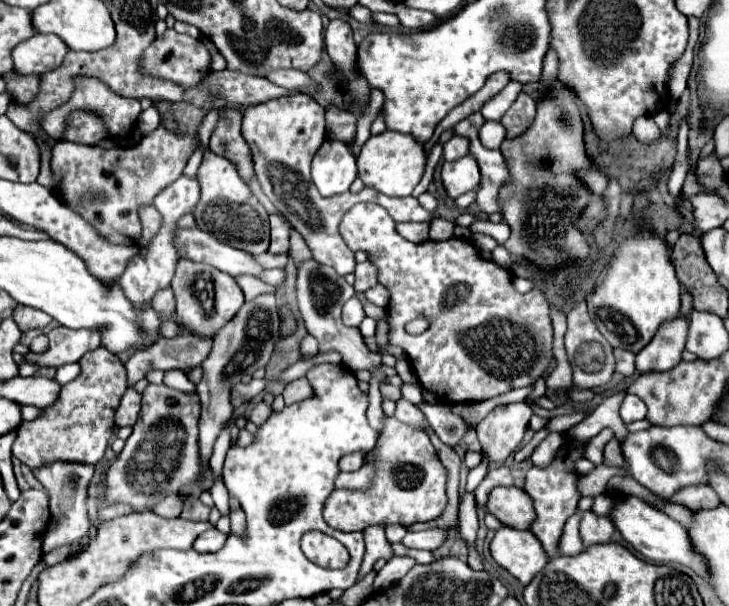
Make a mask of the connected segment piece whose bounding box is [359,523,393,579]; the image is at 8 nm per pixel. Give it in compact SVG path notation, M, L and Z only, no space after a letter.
M385 523L381 525L373 525L373 527L367 527L363 531L365 535L365 559L363 559L363 565L361 565L361 573L359 573L359 579L363 579L375 565L377 559L385 559L389 561L393 555L391 555L391 545L389 541L385 539Z

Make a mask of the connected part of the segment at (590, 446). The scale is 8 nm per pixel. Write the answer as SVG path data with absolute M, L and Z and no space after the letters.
M603 429L599 435L595 437L591 439L585 447L584 457L598 465L604 461L603 451L607 443L604 437L614 437L614 434L610 429Z

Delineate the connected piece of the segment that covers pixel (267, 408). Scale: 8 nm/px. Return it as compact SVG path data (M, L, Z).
M259 401L259 403L255 403L255 407L251 409L251 413L249 413L249 419L255 423L255 425L261 425L263 423L263 419L267 419L269 415L271 415L271 405L267 405L265 401Z

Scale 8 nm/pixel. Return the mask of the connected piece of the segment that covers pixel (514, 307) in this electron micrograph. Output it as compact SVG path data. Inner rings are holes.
M359 203L351 207L339 229L351 251L363 249L371 253L371 261L379 267L379 283L391 293L387 305L391 325L389 343L405 351L421 387L435 393L437 399L443 403L485 401L515 387L529 387L549 369L553 361L549 301L537 287L525 295L515 291L513 273L495 261L483 259L471 241L451 237L447 241L425 241L419 245L409 243L397 233L391 215L375 203ZM415 317L429 317L429 331L423 335L409 335L405 331L405 323Z

